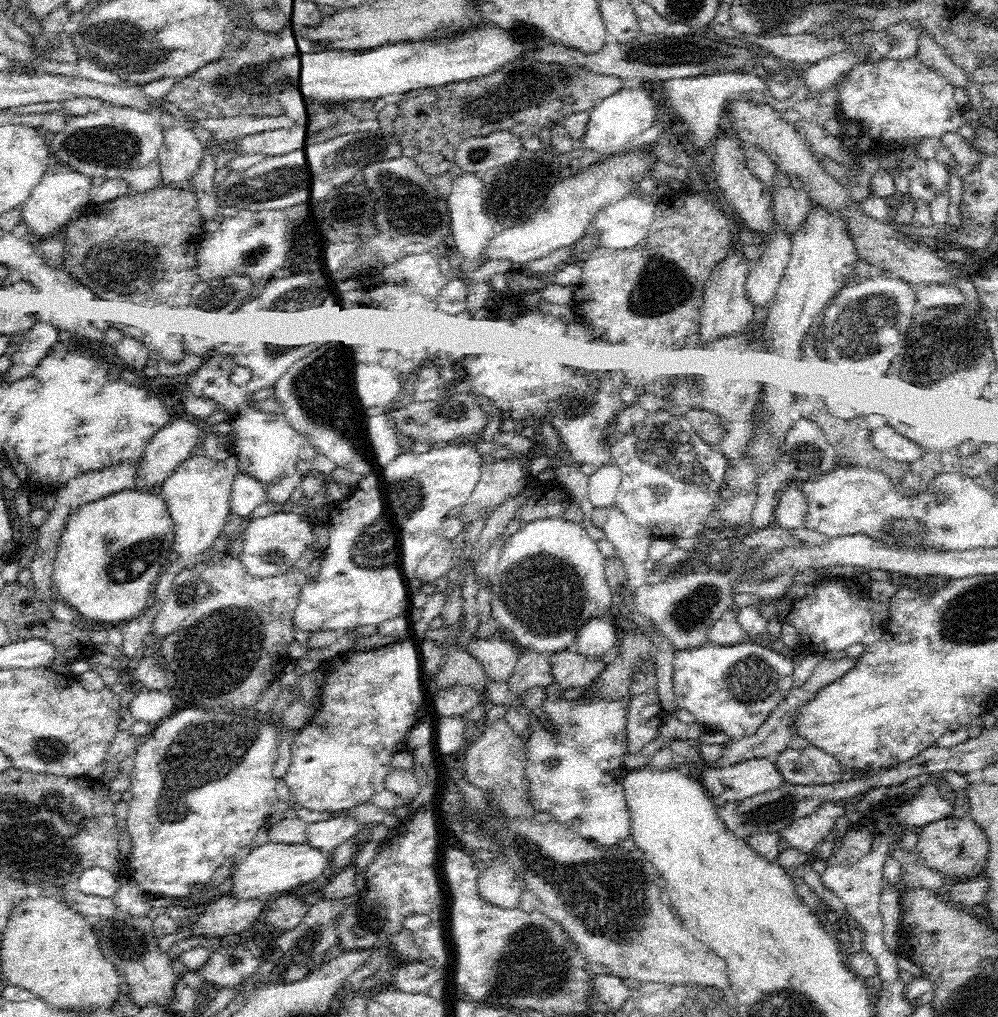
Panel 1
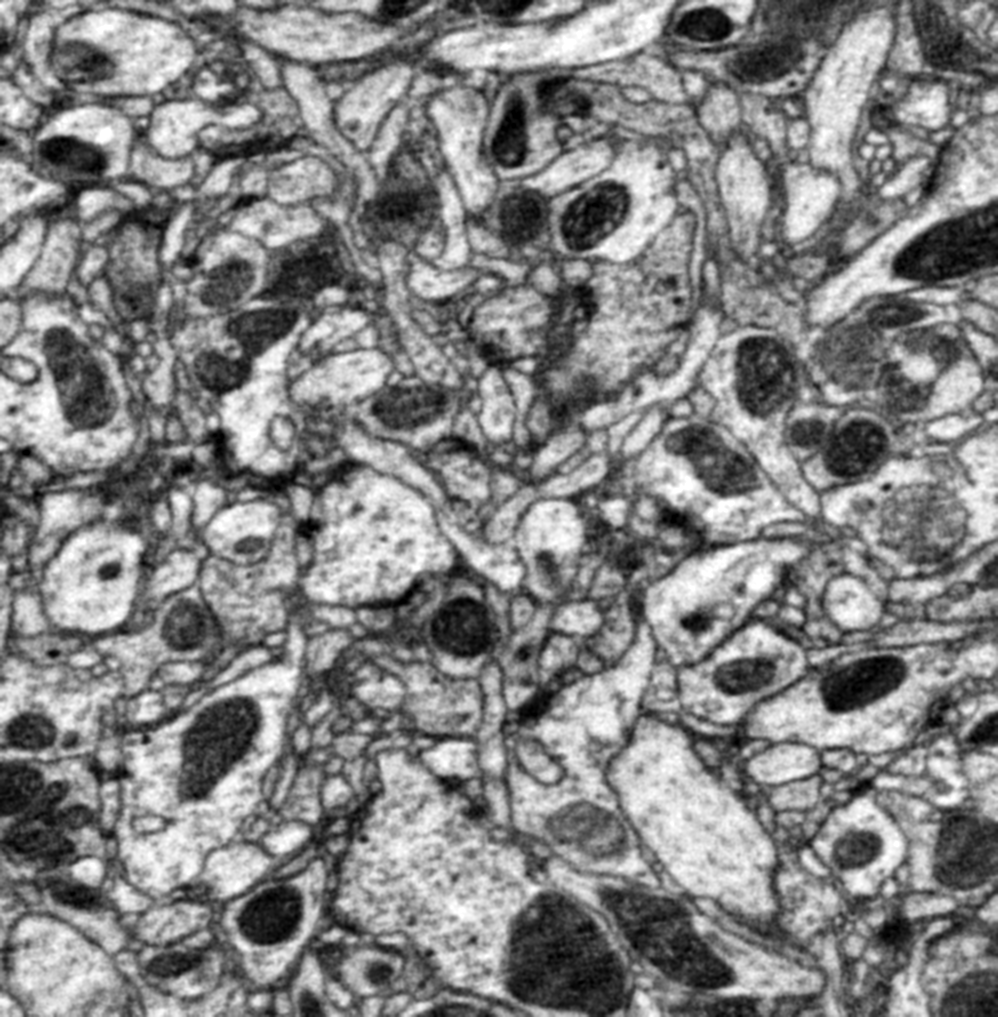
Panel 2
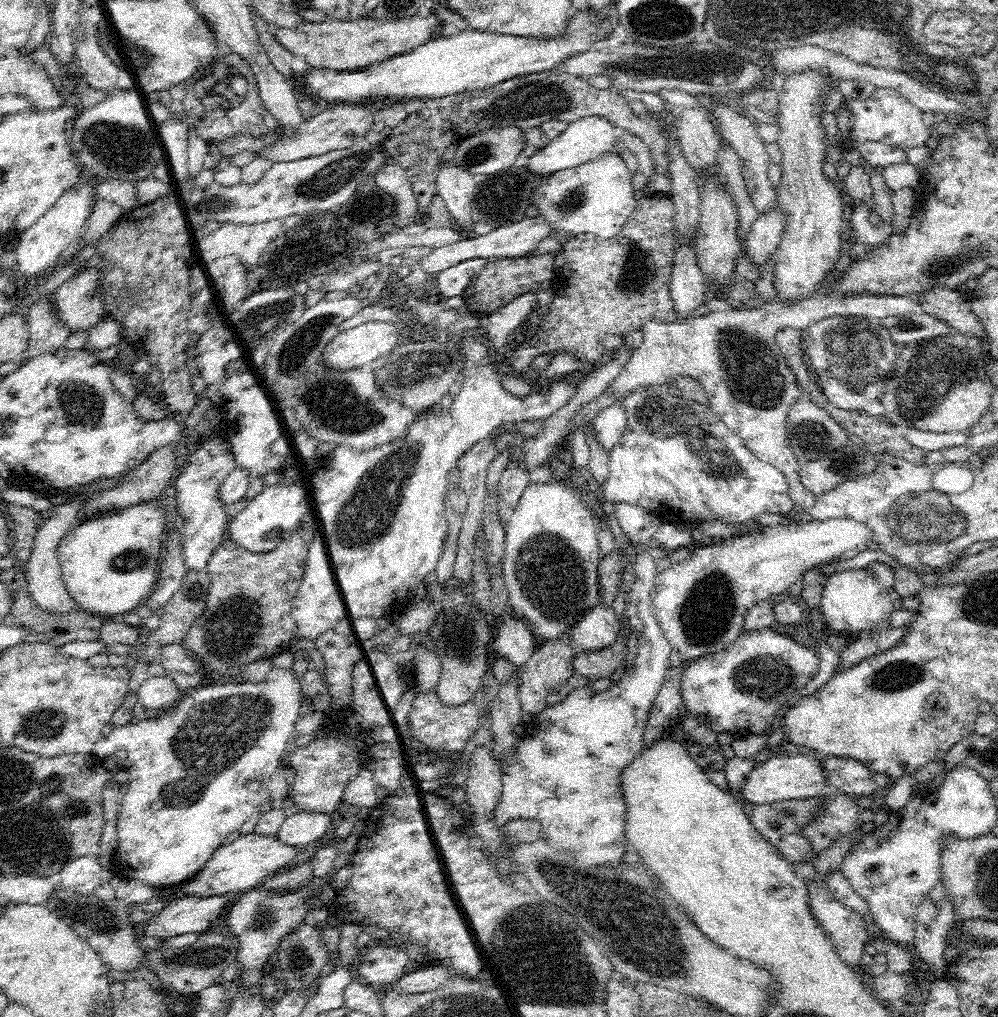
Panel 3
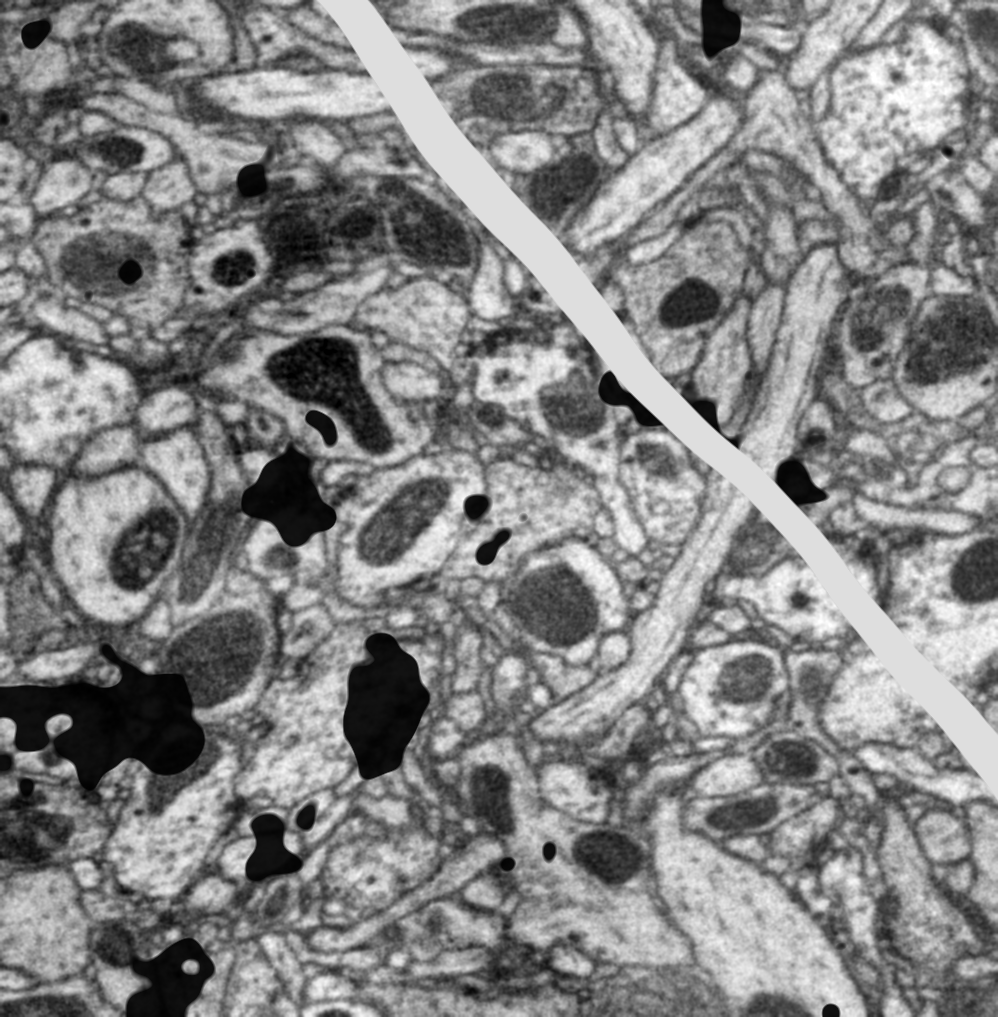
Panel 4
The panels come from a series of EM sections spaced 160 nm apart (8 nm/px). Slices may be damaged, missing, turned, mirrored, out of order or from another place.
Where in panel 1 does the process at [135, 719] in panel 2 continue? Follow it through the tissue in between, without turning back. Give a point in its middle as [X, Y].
[148, 706]

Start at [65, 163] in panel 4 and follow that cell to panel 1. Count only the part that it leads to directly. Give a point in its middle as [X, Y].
[61, 192]

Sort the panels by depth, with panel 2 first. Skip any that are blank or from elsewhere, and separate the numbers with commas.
2, 3, 1, 4

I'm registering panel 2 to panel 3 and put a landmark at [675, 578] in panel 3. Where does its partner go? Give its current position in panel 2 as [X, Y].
[671, 582]

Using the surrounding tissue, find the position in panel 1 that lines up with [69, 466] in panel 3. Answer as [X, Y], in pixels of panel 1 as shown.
[71, 458]

